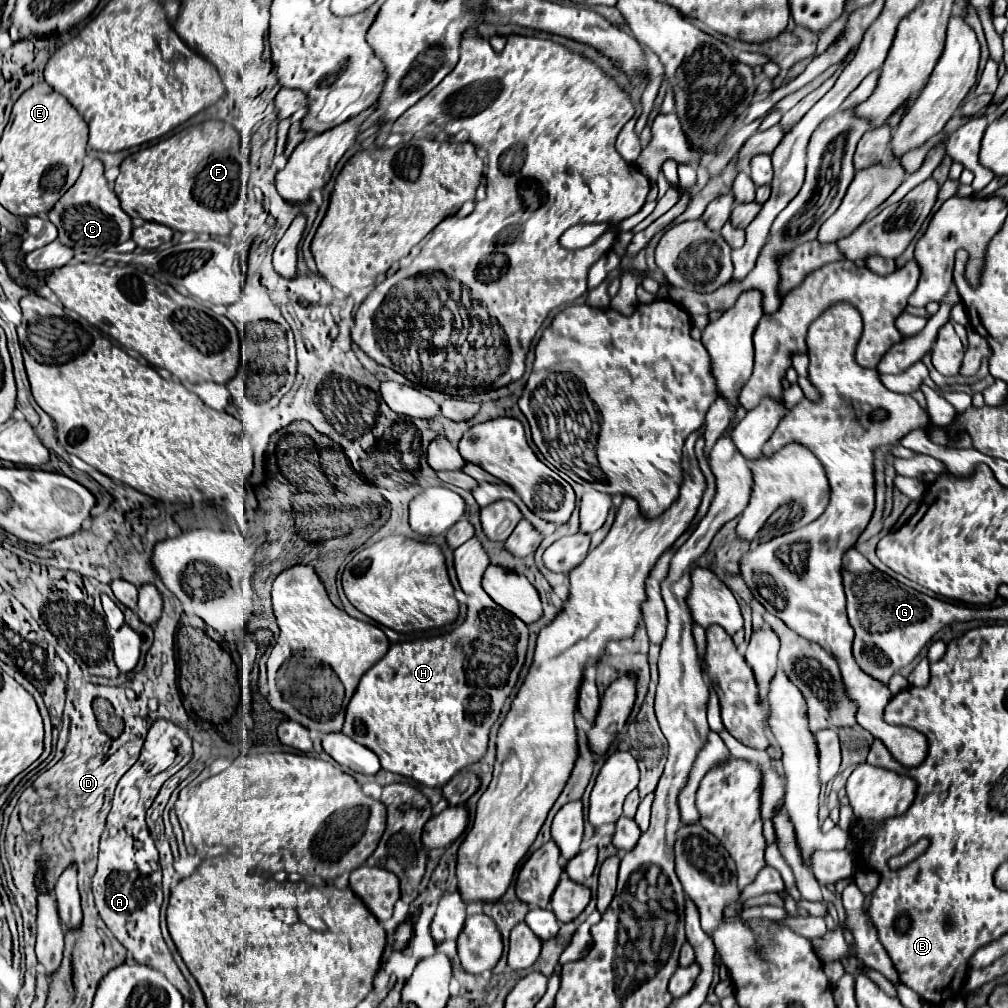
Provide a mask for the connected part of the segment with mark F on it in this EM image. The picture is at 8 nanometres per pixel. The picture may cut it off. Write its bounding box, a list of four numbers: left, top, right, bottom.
[115,120,249,236]

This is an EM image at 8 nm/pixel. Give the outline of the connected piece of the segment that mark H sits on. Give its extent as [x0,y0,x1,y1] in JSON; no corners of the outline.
[343,536,529,788]

